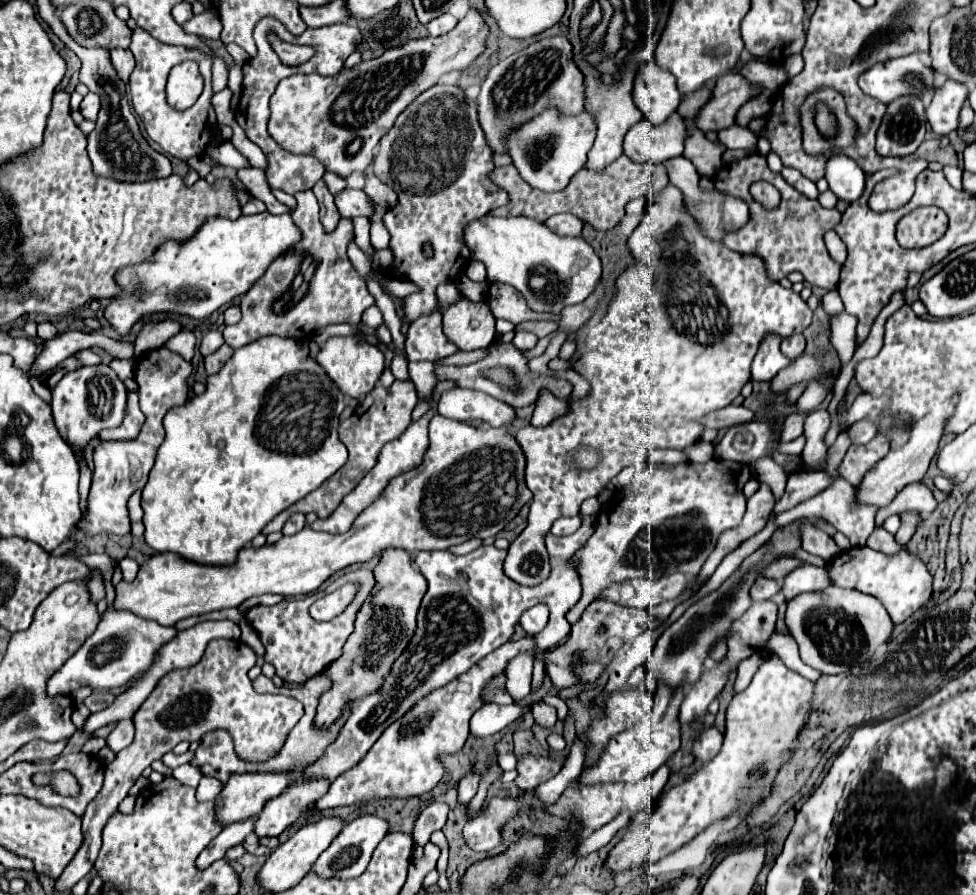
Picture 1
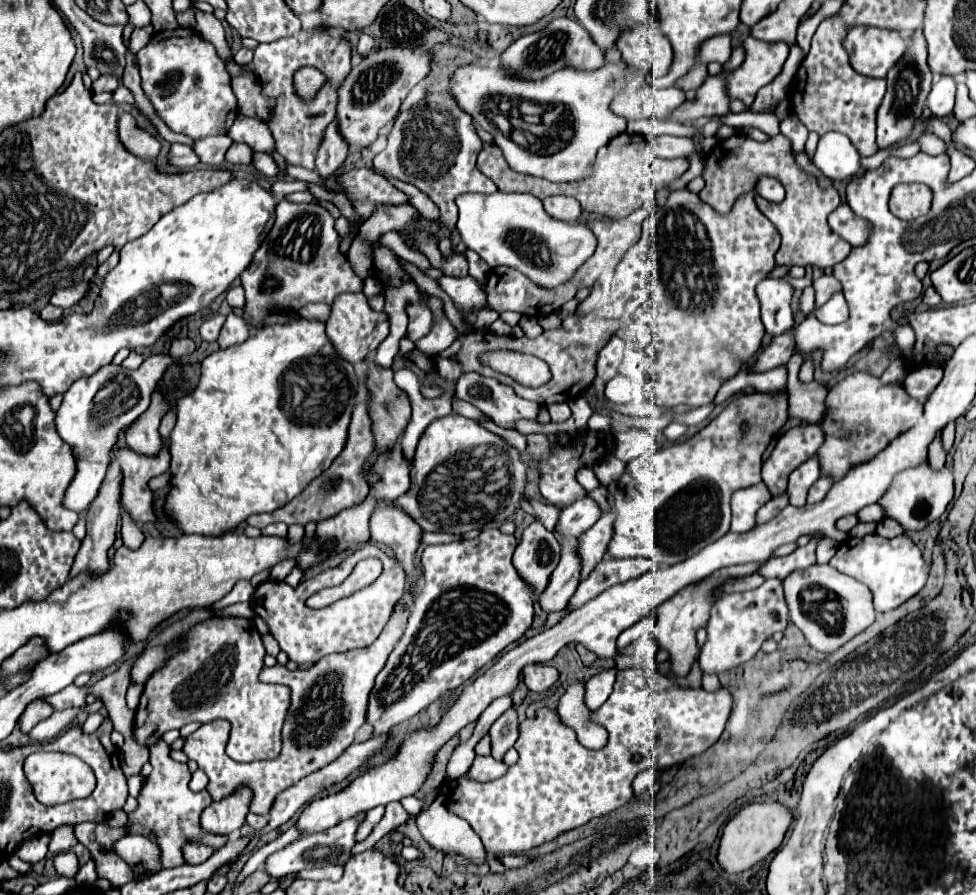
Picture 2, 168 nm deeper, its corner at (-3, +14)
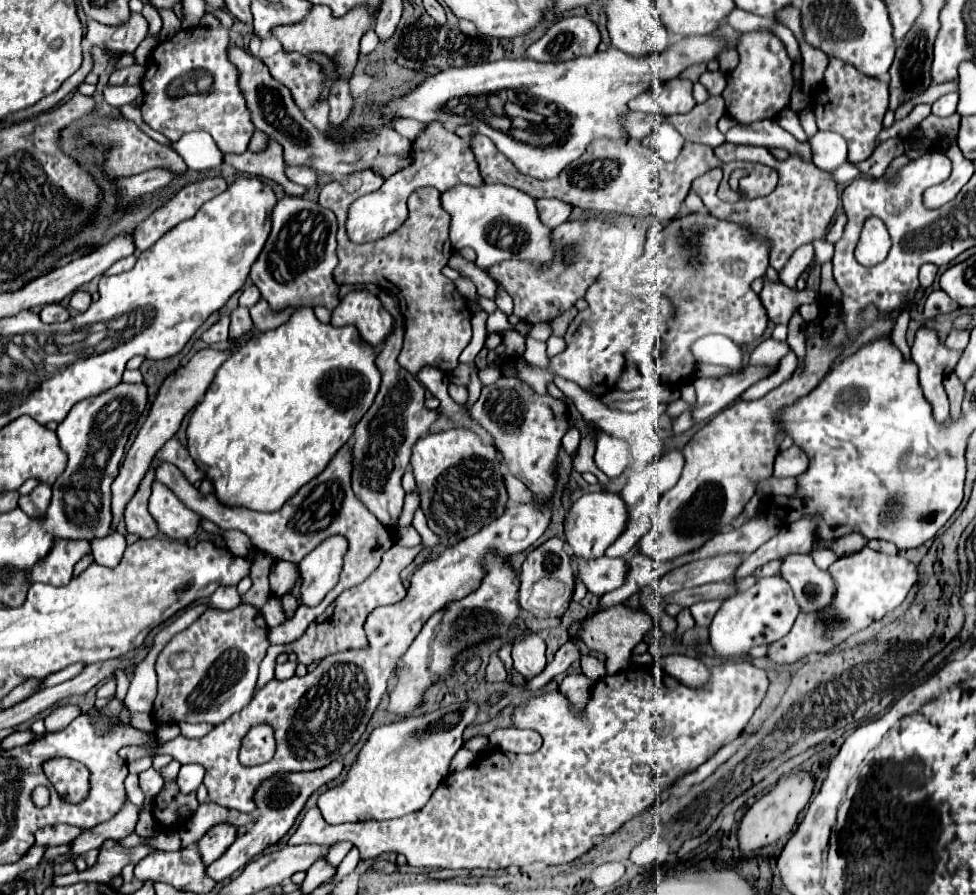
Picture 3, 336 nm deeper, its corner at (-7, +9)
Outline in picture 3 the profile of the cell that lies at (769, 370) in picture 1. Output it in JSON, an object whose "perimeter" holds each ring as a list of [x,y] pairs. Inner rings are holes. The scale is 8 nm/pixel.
{"perimeter":[[[764,277],[764,289],[760,293],[760,299],[768,311],[768,317],[774,323],[788,323],[796,307],[808,301],[816,301],[816,297],[818,295],[810,289],[804,289],[804,291],[790,289],[780,281],[770,281],[768,277]]]}

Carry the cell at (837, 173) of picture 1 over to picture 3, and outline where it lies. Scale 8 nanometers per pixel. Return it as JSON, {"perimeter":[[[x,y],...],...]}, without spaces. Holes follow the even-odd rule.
{"perimeter":[[[818,131],[814,137],[808,137],[808,143],[812,147],[812,161],[822,171],[834,171],[848,159],[846,141],[836,133]]]}

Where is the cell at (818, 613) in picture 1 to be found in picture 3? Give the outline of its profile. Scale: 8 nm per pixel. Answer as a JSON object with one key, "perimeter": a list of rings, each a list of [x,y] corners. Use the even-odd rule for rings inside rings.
{"perimeter":[[[786,555],[780,575],[790,583],[802,611],[824,609],[834,595],[834,581],[828,571],[814,565],[810,555]]]}

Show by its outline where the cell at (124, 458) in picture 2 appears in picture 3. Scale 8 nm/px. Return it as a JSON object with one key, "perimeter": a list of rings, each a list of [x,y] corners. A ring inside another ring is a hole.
{"perimeter":[[[154,481],[150,495],[150,513],[160,531],[170,539],[188,539],[202,523],[202,515],[188,509],[168,487]]]}

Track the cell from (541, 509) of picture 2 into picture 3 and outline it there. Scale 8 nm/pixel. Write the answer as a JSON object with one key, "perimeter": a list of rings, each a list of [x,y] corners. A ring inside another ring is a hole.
{"perimeter":[[[504,473],[504,483],[506,483],[506,491],[508,491],[508,499],[512,503],[528,503],[532,501],[532,493],[528,491],[528,487],[524,483],[520,483],[512,473]]]}

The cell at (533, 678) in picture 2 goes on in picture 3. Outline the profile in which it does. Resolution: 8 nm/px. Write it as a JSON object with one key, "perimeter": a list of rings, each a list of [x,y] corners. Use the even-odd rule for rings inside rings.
{"perimeter":[[[520,633],[512,641],[512,659],[514,667],[526,677],[532,679],[540,675],[546,667],[546,643],[536,633]]]}

